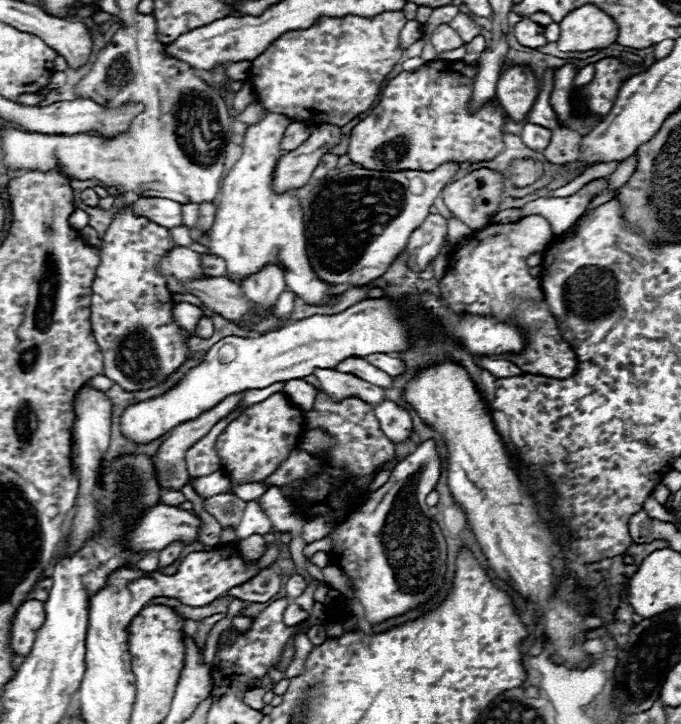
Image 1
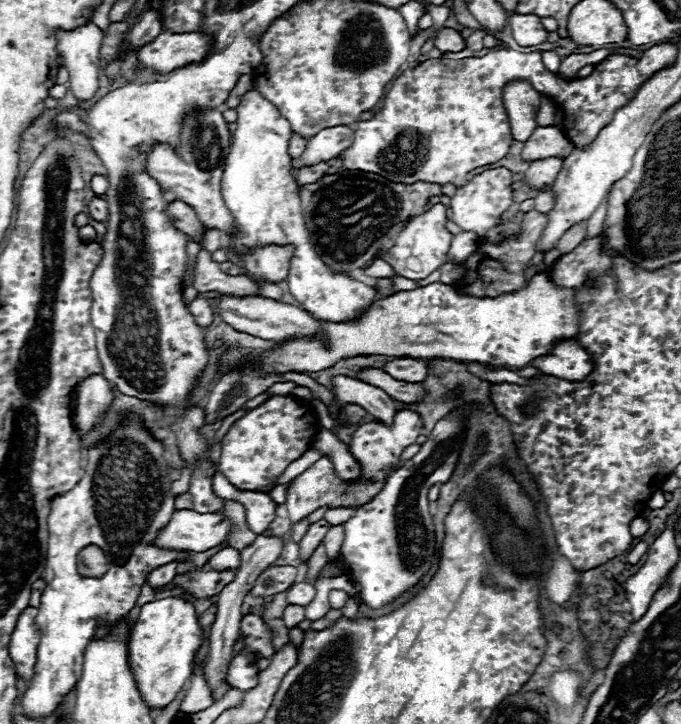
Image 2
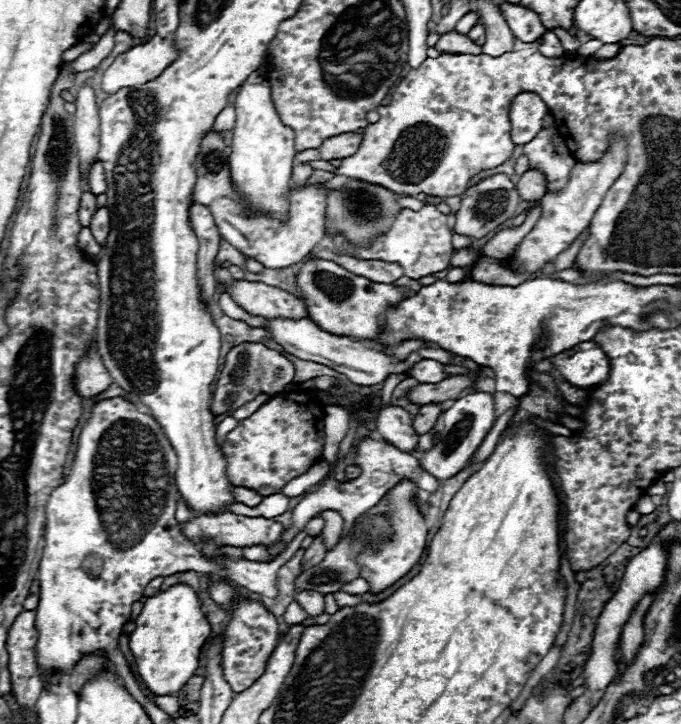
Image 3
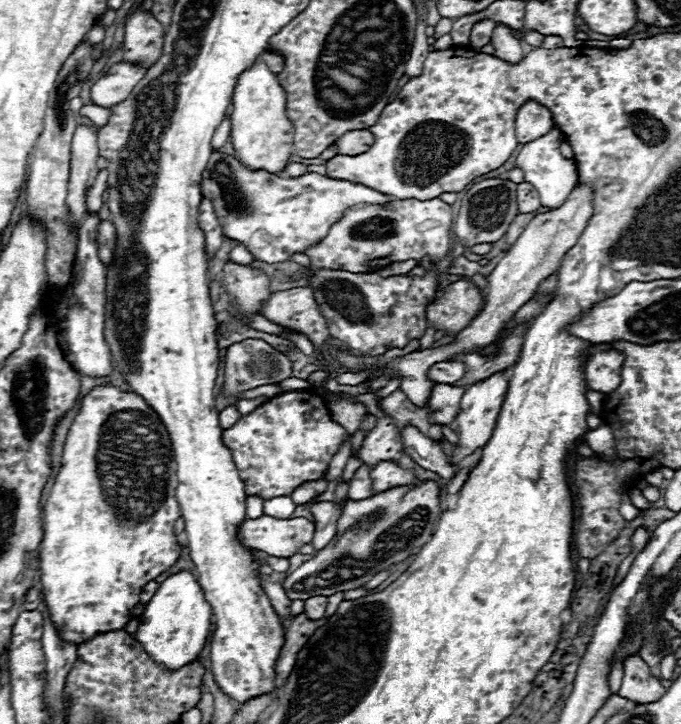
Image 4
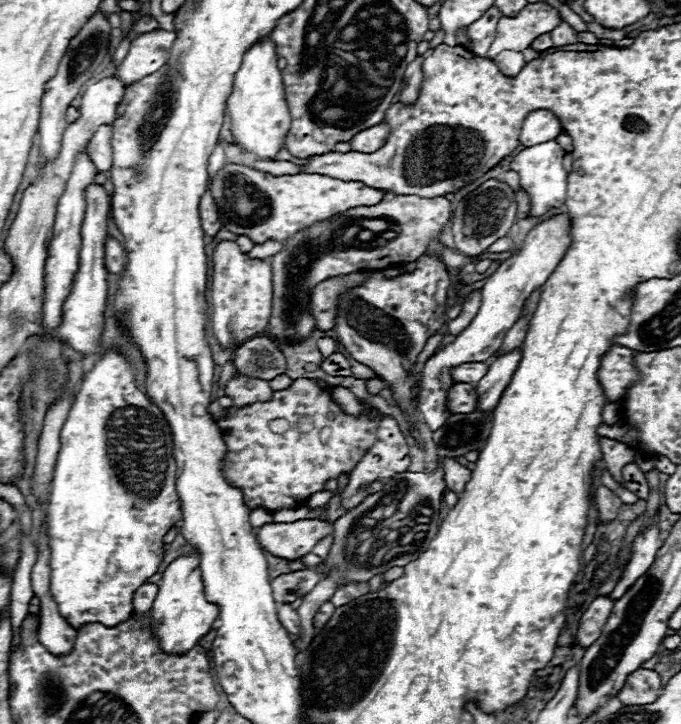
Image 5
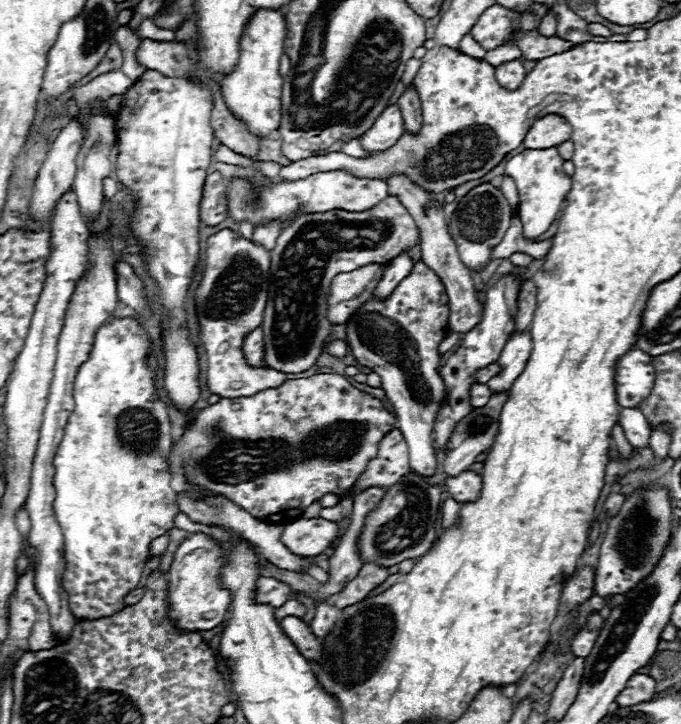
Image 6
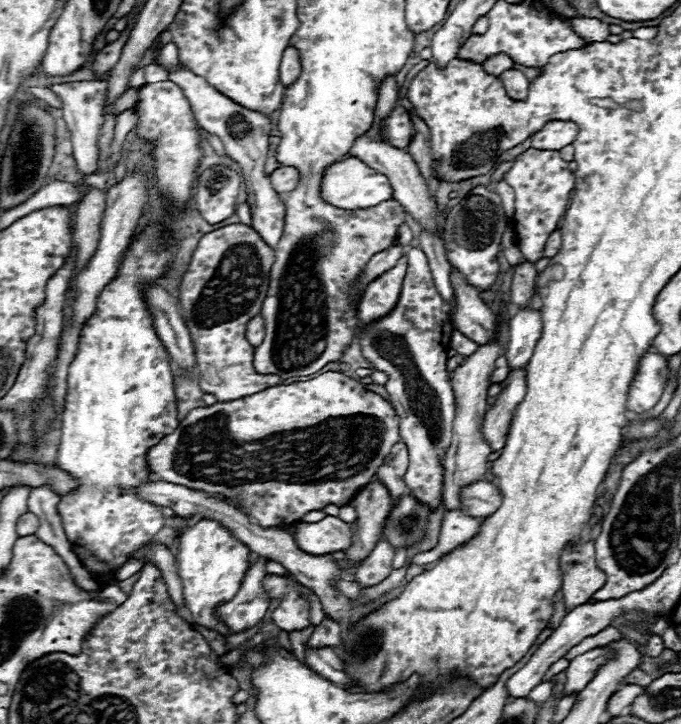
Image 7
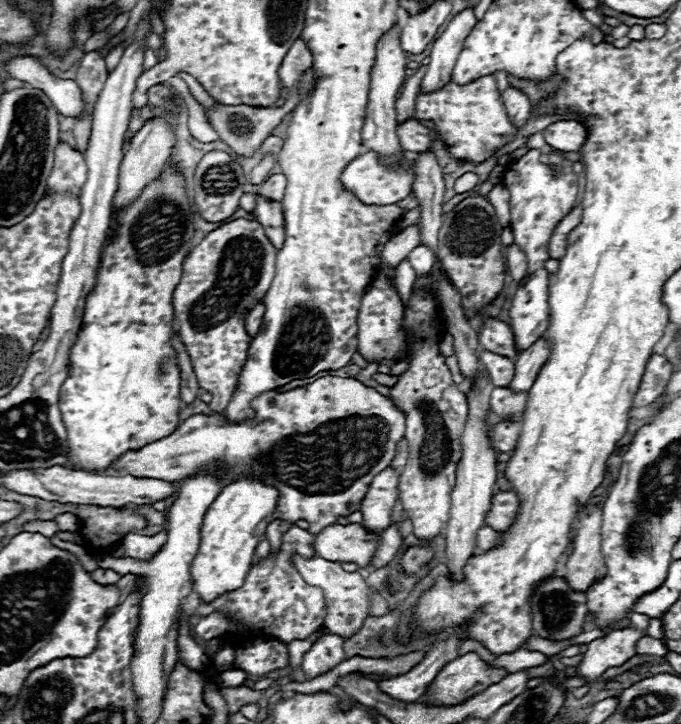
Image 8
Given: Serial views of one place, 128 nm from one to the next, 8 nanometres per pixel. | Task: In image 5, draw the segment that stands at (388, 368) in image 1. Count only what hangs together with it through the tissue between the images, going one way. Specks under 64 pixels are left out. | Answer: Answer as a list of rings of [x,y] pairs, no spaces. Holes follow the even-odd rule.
[[[472,362],[472,364],[460,364],[452,368],[452,380],[454,382],[478,382],[488,372],[488,362]]]

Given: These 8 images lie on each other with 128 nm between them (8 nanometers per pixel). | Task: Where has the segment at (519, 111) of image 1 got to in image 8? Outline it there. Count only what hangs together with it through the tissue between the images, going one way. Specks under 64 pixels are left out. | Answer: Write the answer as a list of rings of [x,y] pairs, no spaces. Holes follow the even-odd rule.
[[[560,120],[550,124],[542,136],[544,142],[556,150],[578,152],[586,140],[586,128],[576,120]]]

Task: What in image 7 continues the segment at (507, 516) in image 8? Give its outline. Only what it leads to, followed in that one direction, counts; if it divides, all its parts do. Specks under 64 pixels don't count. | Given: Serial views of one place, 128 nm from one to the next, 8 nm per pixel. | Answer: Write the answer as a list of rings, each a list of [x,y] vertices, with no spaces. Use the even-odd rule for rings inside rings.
[[[478,480],[476,484],[468,484],[460,490],[462,510],[468,516],[486,518],[500,506],[500,492],[486,480]]]

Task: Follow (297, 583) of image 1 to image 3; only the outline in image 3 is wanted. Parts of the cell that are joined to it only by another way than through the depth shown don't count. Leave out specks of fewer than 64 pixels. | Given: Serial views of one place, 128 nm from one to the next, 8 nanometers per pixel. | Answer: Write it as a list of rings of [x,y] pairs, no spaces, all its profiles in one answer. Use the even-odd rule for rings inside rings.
[[[298,592],[296,602],[310,614],[310,616],[320,616],[324,612],[324,596],[320,592]]]

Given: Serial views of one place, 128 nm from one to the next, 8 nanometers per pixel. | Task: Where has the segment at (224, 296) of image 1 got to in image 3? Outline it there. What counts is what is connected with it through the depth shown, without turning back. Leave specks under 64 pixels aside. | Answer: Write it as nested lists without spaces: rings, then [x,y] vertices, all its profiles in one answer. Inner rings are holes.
[[[270,318],[270,320],[266,320],[266,324],[268,324],[268,332],[272,334],[272,340],[276,344],[280,344],[286,352],[290,352],[290,354],[294,354],[296,358],[302,358],[302,360],[326,364],[326,366],[334,368],[336,372],[344,374],[350,382],[362,384],[362,386],[378,384],[378,382],[386,380],[388,374],[404,374],[406,370],[412,368],[414,362],[420,360],[418,354],[412,354],[406,362],[396,362],[394,358],[390,358],[390,356],[386,356],[378,350],[368,350],[364,346],[364,342],[360,342],[360,340],[350,340],[348,336],[336,336],[336,334],[322,330],[310,318],[300,318],[300,320]]]

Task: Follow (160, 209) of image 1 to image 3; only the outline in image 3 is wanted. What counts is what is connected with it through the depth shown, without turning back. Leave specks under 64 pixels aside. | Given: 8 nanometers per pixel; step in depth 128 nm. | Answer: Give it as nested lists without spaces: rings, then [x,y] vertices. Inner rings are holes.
[[[192,204],[190,208],[190,224],[198,238],[198,286],[202,290],[202,300],[208,300],[216,294],[216,278],[214,278],[214,258],[220,246],[220,234],[212,220],[212,214],[206,206]]]

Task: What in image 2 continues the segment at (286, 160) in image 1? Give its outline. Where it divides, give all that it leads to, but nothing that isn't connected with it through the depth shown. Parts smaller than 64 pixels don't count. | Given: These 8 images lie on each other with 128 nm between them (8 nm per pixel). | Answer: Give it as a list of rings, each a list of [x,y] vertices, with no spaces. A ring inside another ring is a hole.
[[[336,126],[336,128],[324,128],[316,136],[312,136],[306,144],[306,150],[296,160],[296,168],[302,168],[304,164],[320,164],[330,158],[340,156],[346,148],[350,148],[354,142],[354,130],[348,126]]]

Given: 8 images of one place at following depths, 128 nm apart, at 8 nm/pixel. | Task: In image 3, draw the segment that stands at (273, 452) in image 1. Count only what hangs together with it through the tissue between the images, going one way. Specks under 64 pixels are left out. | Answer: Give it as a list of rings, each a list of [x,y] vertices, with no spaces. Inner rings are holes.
[[[294,392],[272,396],[250,418],[240,420],[238,426],[232,432],[228,432],[222,452],[228,464],[226,466],[228,478],[234,486],[244,486],[256,490],[262,496],[270,496],[280,492],[280,488],[288,480],[304,474],[316,462],[316,458],[322,456],[322,446],[324,446],[324,404],[310,392]]]

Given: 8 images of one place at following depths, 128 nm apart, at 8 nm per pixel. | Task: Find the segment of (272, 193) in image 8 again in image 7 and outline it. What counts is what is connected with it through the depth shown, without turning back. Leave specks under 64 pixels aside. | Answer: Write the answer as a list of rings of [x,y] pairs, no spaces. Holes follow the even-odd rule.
[[[282,166],[282,168],[274,170],[270,174],[270,178],[272,178],[272,186],[274,186],[276,192],[290,192],[290,190],[296,188],[296,184],[300,180],[300,174],[292,166]]]

